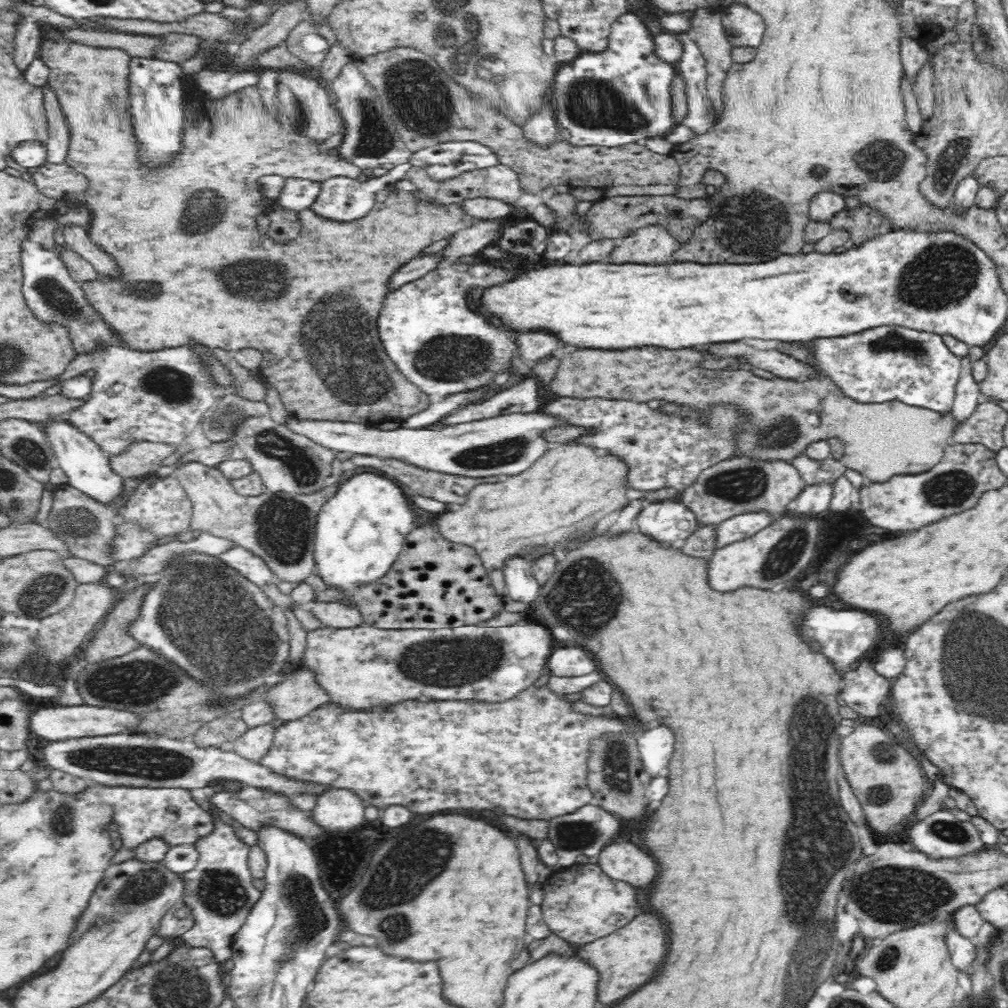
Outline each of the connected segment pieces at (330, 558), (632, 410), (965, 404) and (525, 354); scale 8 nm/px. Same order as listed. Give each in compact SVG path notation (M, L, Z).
M355 474L318 513L314 543L316 575L328 587L342 591L377 581L386 576L402 552L414 522L410 504L396 482L390 482L380 474Z
M577 397L558 398L545 406L554 417L560 417L564 424L588 429L586 434L561 444L587 445L600 451L613 453L621 457L629 468L626 483L630 488L648 493L648 490L660 490L662 486L672 486L684 490L711 465L730 458L733 454L732 436L742 424L734 408L712 408L710 426L698 422L696 412L686 420L680 416L660 414L650 410L646 403L628 400L601 400L590 397L579 400Z
M968 357L961 359L961 373L955 390L955 400L951 412L955 424L970 418L970 415L979 405L978 398L981 395L980 387L972 374L972 365Z
M524 332L518 337L518 358L519 370L522 374L529 370L529 367L550 354L558 346L558 338L544 334L544 332Z

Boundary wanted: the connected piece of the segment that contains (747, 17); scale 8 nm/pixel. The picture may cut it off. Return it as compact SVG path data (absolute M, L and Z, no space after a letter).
M730 6L722 17L728 40L734 47L754 47L762 44L764 20L746 6Z

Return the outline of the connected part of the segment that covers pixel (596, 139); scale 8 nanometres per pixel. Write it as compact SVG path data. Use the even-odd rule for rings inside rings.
M609 38L603 52L582 52L570 66L559 65L551 87L551 101L560 128L570 130L570 144L585 147L621 147L644 139L665 138L674 130L672 94L670 86L678 75L676 64L658 57L655 42L650 38Z

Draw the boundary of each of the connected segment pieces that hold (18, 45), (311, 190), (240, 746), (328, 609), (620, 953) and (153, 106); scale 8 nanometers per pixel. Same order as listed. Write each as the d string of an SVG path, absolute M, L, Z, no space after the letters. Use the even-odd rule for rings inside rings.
M26 18L17 26L13 64L18 65L20 72L23 73L38 58L41 40L36 20Z
M284 178L284 188L274 200L282 209L294 211L308 209L320 192L321 183L299 178Z
M267 724L249 728L238 739L229 742L234 753L245 760L250 760L255 764L261 764L264 757L268 756L272 744L274 744L274 726Z
M312 601L307 609L325 626L332 628L356 628L363 625L363 616L348 602Z
M640 914L630 924L594 942L578 947L578 956L589 960L598 971L598 1002L610 1004L646 984L658 970L666 956L666 930L652 914Z
M134 57L129 66L130 116L134 116L137 144L142 144L142 160L146 164L163 164L183 148L183 125L186 115L182 109L182 95L188 76L178 63L155 58Z

